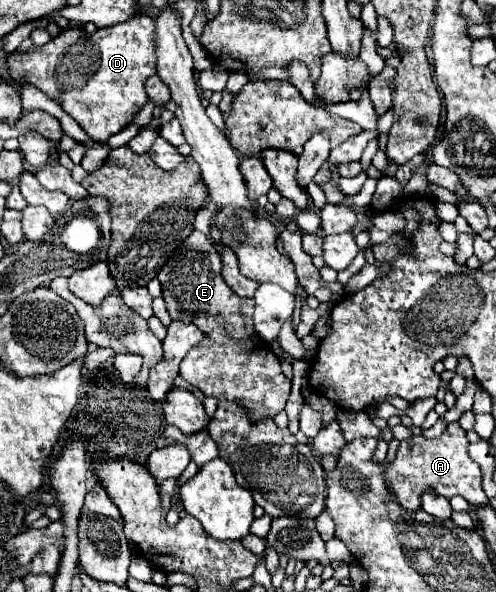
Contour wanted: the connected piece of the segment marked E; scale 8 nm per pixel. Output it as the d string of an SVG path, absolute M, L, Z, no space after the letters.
M194 229L182 241L178 253L180 255L172 255L158 273L166 309L172 319L194 323L208 339L208 343L196 345L182 359L180 377L206 397L236 401L248 411L252 423L276 417L290 395L290 381L284 377L280 359L270 345L254 331L254 299L242 299L226 285L222 277L222 257L208 235Z

